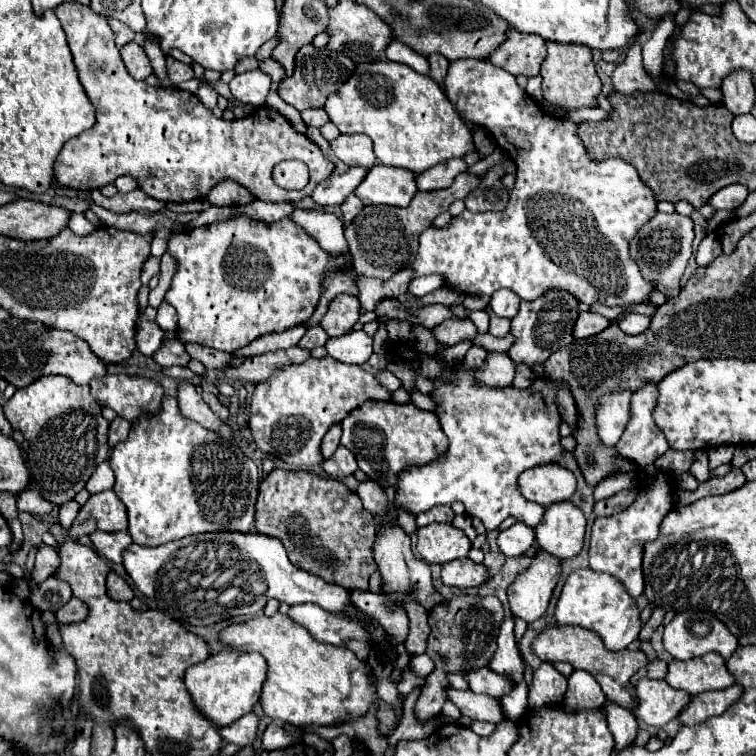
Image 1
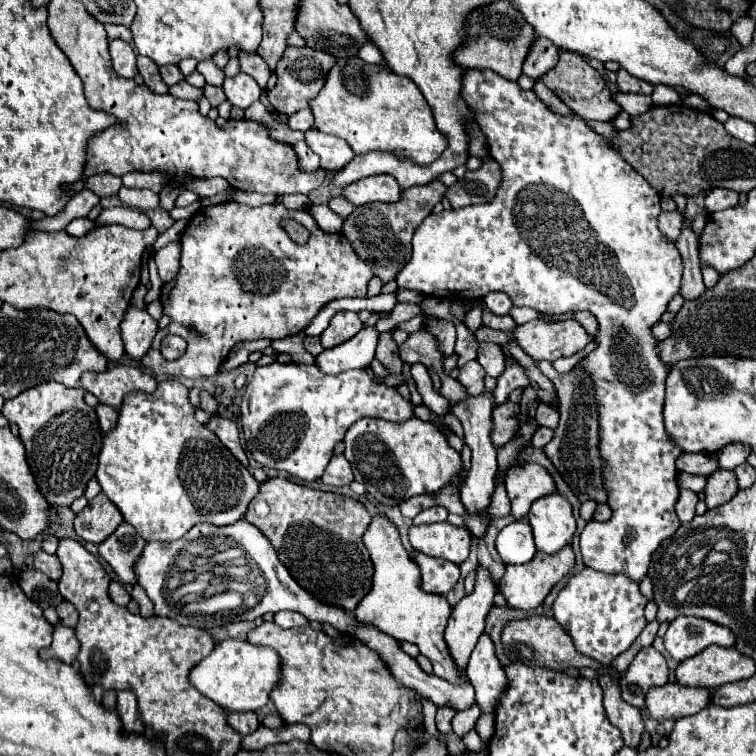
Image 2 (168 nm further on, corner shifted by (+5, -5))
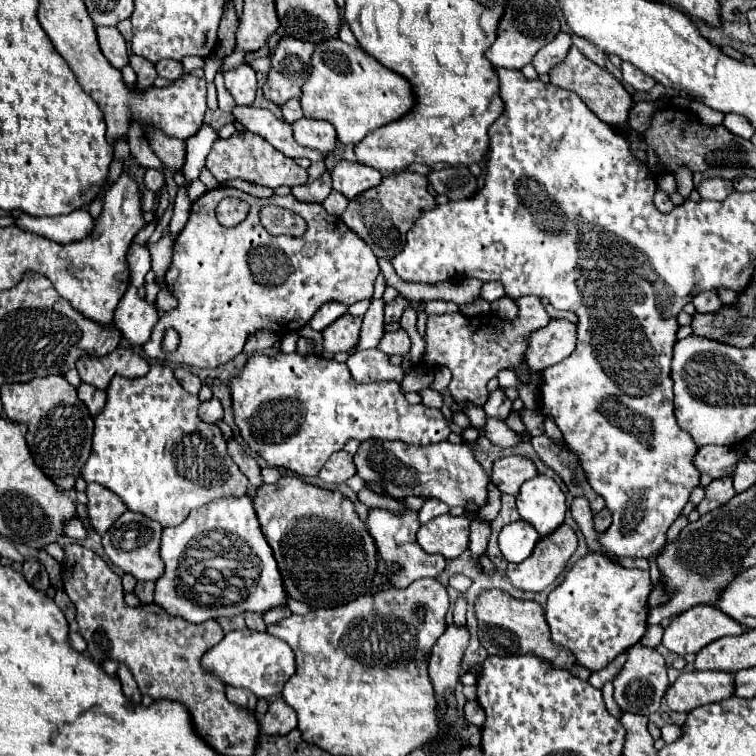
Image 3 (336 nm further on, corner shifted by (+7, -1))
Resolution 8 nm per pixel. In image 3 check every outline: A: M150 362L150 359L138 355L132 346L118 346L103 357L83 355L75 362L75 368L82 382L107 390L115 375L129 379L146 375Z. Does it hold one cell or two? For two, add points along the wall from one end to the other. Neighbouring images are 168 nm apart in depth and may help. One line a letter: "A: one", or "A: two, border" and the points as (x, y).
A: one

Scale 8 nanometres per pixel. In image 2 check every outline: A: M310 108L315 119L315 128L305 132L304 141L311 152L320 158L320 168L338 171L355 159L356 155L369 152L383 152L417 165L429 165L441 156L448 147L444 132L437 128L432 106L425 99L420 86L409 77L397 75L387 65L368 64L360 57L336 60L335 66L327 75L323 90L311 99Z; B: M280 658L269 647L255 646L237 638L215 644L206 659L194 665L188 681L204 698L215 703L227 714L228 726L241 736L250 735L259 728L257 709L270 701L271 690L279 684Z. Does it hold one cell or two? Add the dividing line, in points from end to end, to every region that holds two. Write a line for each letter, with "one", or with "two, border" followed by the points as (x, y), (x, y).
A: two, border (315, 128), (323, 133), (333, 134), (342, 138), (356, 154)
B: two, border (254, 712), (249, 710), (241, 713), (227, 714)

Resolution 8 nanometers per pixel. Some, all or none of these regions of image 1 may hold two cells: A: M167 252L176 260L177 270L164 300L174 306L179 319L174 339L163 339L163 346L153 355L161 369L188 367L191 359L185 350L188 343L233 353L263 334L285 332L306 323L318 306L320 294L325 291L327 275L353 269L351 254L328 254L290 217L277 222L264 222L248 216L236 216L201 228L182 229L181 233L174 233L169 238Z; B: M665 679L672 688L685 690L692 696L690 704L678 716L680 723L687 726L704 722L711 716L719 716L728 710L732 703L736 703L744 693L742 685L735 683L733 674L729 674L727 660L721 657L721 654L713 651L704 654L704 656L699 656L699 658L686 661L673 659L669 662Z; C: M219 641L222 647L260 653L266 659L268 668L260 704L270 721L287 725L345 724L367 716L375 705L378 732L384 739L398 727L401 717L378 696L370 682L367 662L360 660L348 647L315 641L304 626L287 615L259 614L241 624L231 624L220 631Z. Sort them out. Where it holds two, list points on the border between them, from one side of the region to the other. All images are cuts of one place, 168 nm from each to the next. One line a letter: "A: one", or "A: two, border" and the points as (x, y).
A: one
B: two, border (735, 683), (722, 689), (702, 691), (692, 697)
C: one

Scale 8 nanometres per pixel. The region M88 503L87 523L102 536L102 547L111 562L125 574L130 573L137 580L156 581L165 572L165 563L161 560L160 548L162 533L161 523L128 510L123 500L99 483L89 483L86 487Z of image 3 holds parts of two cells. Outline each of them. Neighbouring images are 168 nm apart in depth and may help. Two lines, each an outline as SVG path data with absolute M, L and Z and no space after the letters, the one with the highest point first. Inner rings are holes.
M89 483L86 487L88 503L87 523L95 529L97 534L104 534L111 525L128 510L123 500L99 483Z
M131 510L125 511L111 528L102 534L102 547L111 562L125 574L130 573L137 580L156 581L165 572L165 563L161 560L160 548L162 533L161 523L149 516L136 513Z

